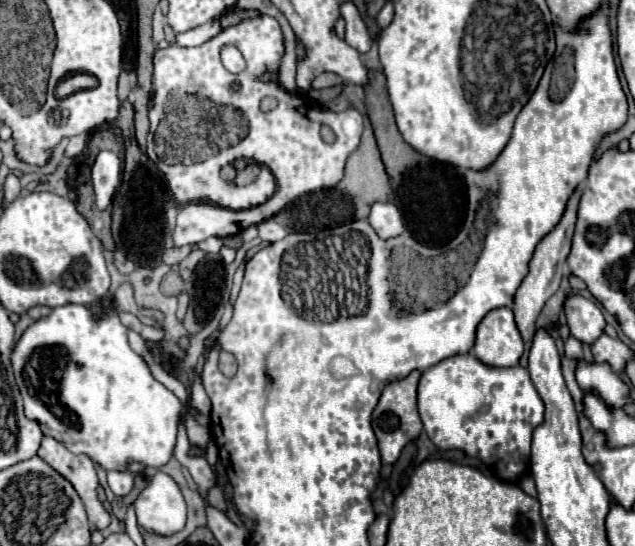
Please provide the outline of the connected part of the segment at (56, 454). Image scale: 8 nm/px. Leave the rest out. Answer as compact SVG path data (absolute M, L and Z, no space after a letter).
M51 436L43 438L39 448L39 458L45 460L49 466L53 466L61 476L65 476L73 484L73 488L77 490L77 494L85 504L89 522L95 524L99 530L107 528L111 516L97 498L97 472L93 460L89 456L83 454L77 456L69 452L61 442L57 442Z

